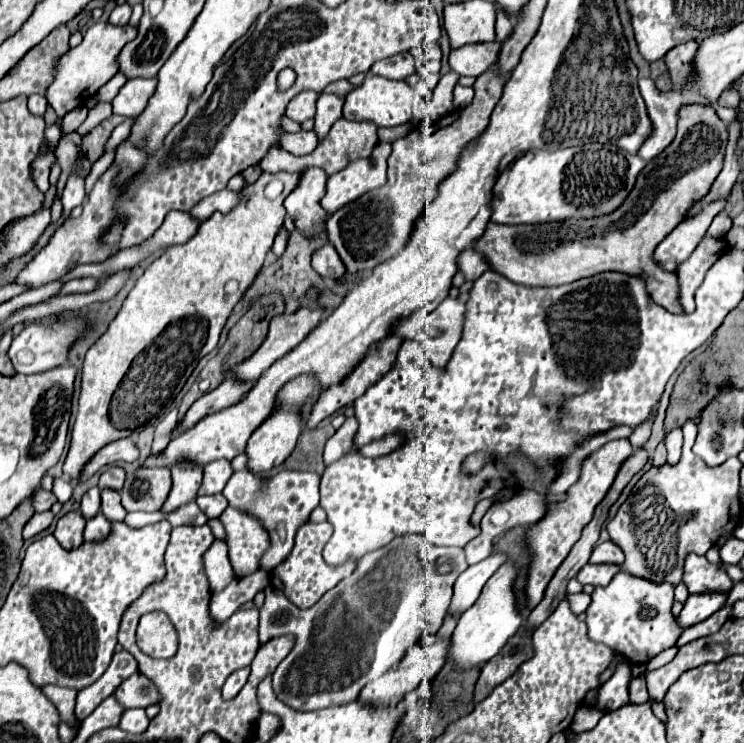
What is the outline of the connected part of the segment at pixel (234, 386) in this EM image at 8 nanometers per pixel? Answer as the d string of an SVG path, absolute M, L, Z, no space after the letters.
M226 378L218 388L214 388L212 392L200 396L190 410L184 414L184 418L176 424L176 428L172 430L172 438L176 438L180 432L192 428L196 422L200 422L204 416L214 414L222 408L232 406L234 402L238 402L248 390L252 388L252 382L238 382L234 378Z

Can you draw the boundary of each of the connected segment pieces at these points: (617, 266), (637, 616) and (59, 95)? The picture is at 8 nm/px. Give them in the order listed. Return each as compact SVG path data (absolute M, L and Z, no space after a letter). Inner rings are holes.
M702 104L682 106L678 112L676 138L660 156L656 156L650 164L646 164L646 168L640 172L640 178L636 180L632 194L628 196L628 202L624 202L624 206L620 206L616 214L608 218L564 220L562 224L550 222L550 224L534 224L534 226L500 226L500 224L488 222L484 234L474 242L474 250L484 256L490 270L506 276L508 280L516 284L526 284L526 286L560 286L560 284L568 284L568 282L594 276L600 272L608 272L608 270L642 276L646 280L648 294L658 304L662 304L672 314L682 314L678 276L660 270L656 262L652 260L652 250L670 234L672 228L680 224L686 210L696 200L706 196L718 172L722 170L724 150L726 150L726 124L716 116L714 108L702 106Z
M620 570L608 586L596 586L592 592L592 602L586 610L588 638L606 644L616 654L630 660L630 664L646 664L656 654L674 646L684 632L678 618L672 614L672 602L672 584L656 584Z
M96 22L94 26L88 28L80 46L72 48L64 58L60 58L60 66L56 66L56 78L48 86L46 100L56 110L58 116L64 116L66 112L82 106L88 100L88 96L92 98L98 92L98 88L104 86L118 72L116 56L126 42L136 38L136 34L138 28L132 24L112 26L110 22Z

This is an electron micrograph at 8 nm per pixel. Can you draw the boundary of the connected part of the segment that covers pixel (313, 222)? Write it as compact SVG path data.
M316 166L306 168L300 174L298 186L284 200L288 216L292 216L296 228L300 228L308 236L318 234L322 222L328 216L318 204L326 190L326 178L328 176L322 168Z

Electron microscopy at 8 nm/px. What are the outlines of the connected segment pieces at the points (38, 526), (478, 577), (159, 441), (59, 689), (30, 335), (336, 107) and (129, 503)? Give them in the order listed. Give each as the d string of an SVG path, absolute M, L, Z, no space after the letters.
M50 510L40 512L40 514L34 514L34 516L30 518L30 522L24 526L24 540L28 540L28 538L36 536L38 532L46 530L46 528L52 524L52 520L54 520L54 514L52 514Z
M504 554L488 556L486 560L468 566L458 576L458 580L454 584L454 596L452 596L452 602L450 602L450 608L448 608L450 618L458 620L460 614L464 614L476 602L476 598L480 596L484 584L504 564L504 560L506 560Z
M174 408L156 428L156 434L154 434L154 442L152 442L152 452L162 452L164 446L168 446L170 438L168 438L168 430L172 430L172 426L178 422L178 410Z
M46 684L40 688L50 700L52 704L58 708L60 712L60 718L68 724L74 724L76 722L76 716L74 716L74 698L76 698L76 690L72 688L64 688L64 686L54 686L54 684Z
M74 320L74 322L66 322L66 324L30 324L26 326L14 340L12 346L8 350L8 356L14 370L20 374L36 374L36 372L44 372L50 368L56 368L60 364L66 364L66 352L68 346L72 344L72 340L76 340L84 330L82 320Z
M320 94L318 96L318 106L316 106L316 134L318 138L324 138L324 134L328 134L330 126L342 118L342 104L344 104L344 98L340 96L334 96L334 94Z
M140 468L134 474L126 476L126 484L120 492L122 506L128 512L156 512L168 498L170 488L170 468Z

